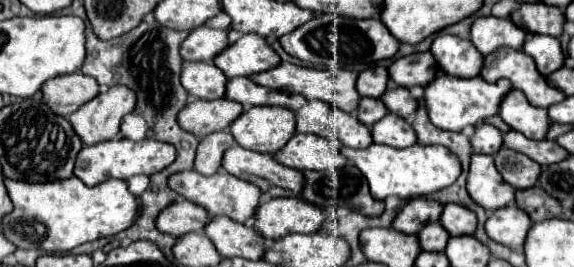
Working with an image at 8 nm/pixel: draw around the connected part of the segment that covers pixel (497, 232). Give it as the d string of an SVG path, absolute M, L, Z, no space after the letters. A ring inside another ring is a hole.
M511 205L511 207L501 207L493 211L485 223L485 229L487 229L487 235L497 243L511 249L521 249L525 245L531 225L533 223L529 215L519 207Z

